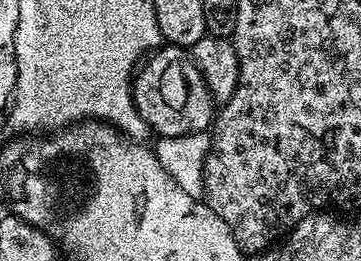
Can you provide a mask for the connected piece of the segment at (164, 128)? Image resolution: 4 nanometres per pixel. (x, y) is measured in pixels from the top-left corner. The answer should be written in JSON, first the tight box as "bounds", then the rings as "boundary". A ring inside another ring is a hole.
{"bounds":[132,44,214,138],"boundary":[[[164,44],[147,55],[146,61],[135,71],[132,99],[138,116],[142,116],[149,131],[160,138],[204,132],[214,122],[214,103],[206,80],[202,72],[198,72],[191,53],[183,46]]]}

